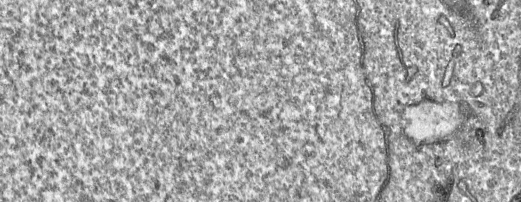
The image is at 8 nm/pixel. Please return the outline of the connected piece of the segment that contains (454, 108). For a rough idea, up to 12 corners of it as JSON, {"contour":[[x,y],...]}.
{"contour":[[422,101],[402,111],[414,143],[443,141],[462,122],[455,102]]}

